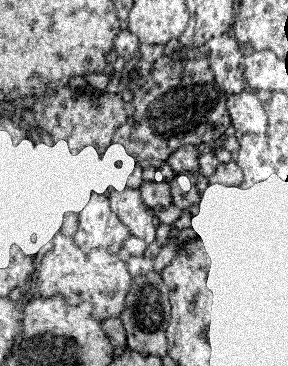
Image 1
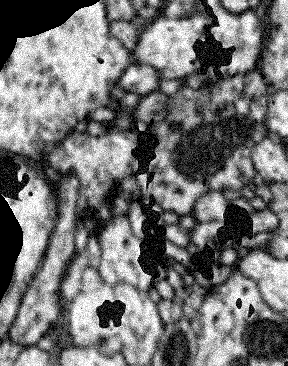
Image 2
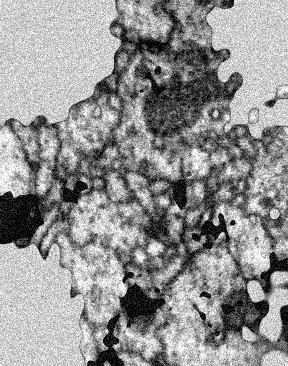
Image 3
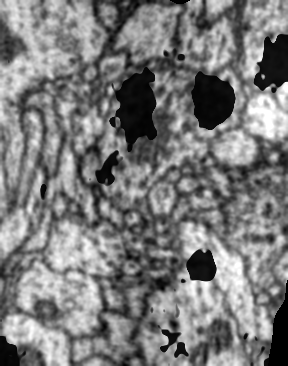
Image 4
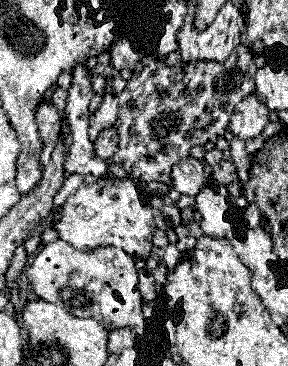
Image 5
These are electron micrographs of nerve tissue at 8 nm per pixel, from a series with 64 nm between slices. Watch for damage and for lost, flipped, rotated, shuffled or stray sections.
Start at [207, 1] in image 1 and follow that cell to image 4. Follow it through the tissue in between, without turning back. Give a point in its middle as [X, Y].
[210, 49]

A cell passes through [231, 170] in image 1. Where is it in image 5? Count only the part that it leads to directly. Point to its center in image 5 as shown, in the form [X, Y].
[225, 174]

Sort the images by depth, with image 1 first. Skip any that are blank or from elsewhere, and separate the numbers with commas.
1, 2, 3, 4, 5

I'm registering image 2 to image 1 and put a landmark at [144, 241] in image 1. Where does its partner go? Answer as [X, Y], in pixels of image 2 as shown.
[170, 282]

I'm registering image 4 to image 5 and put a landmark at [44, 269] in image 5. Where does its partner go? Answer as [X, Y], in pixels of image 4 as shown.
[26, 286]

